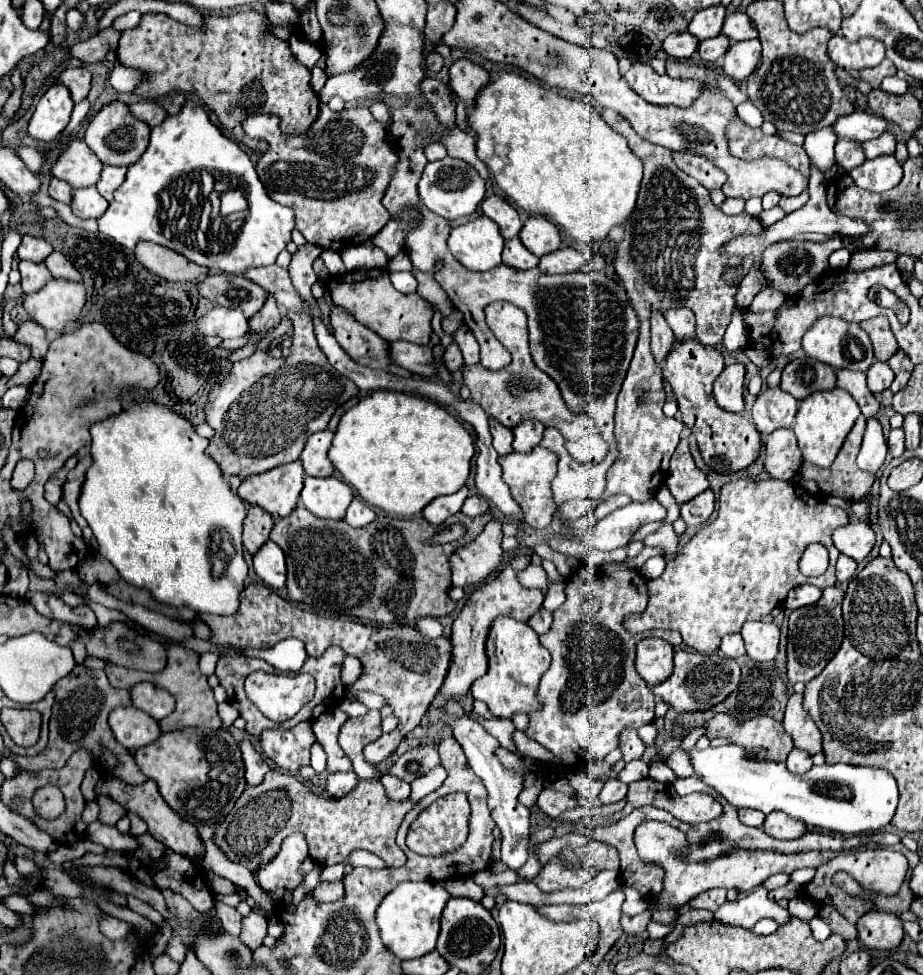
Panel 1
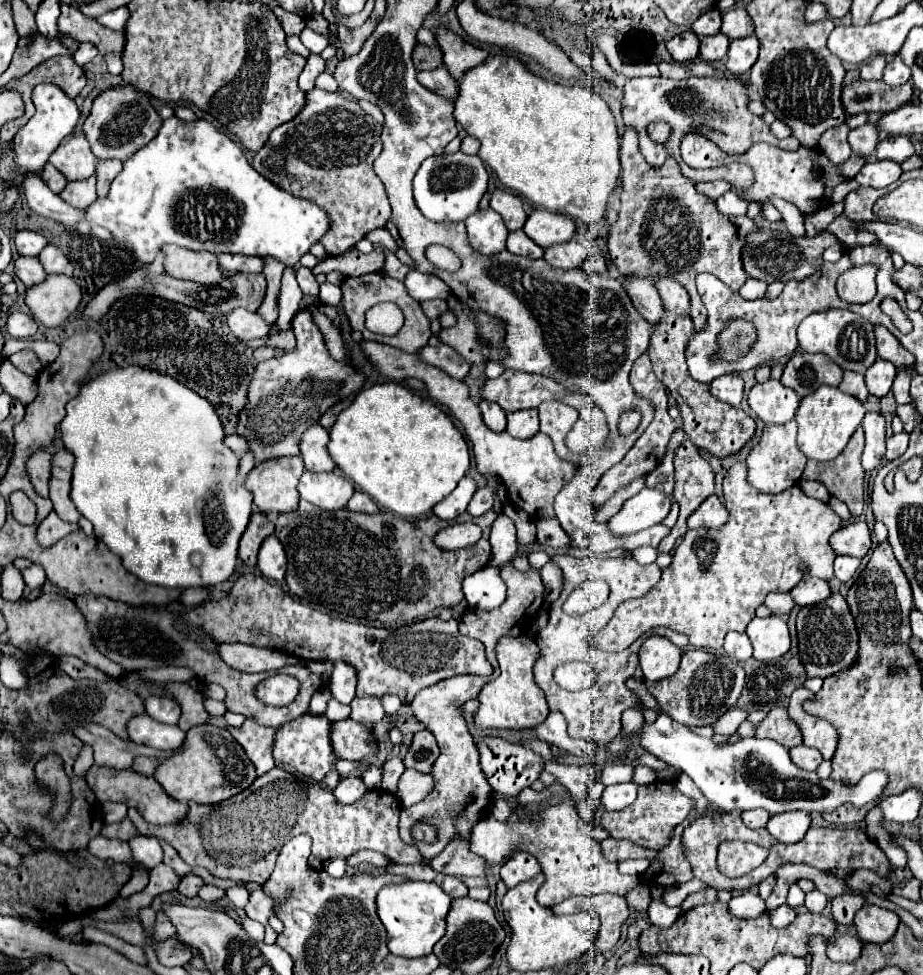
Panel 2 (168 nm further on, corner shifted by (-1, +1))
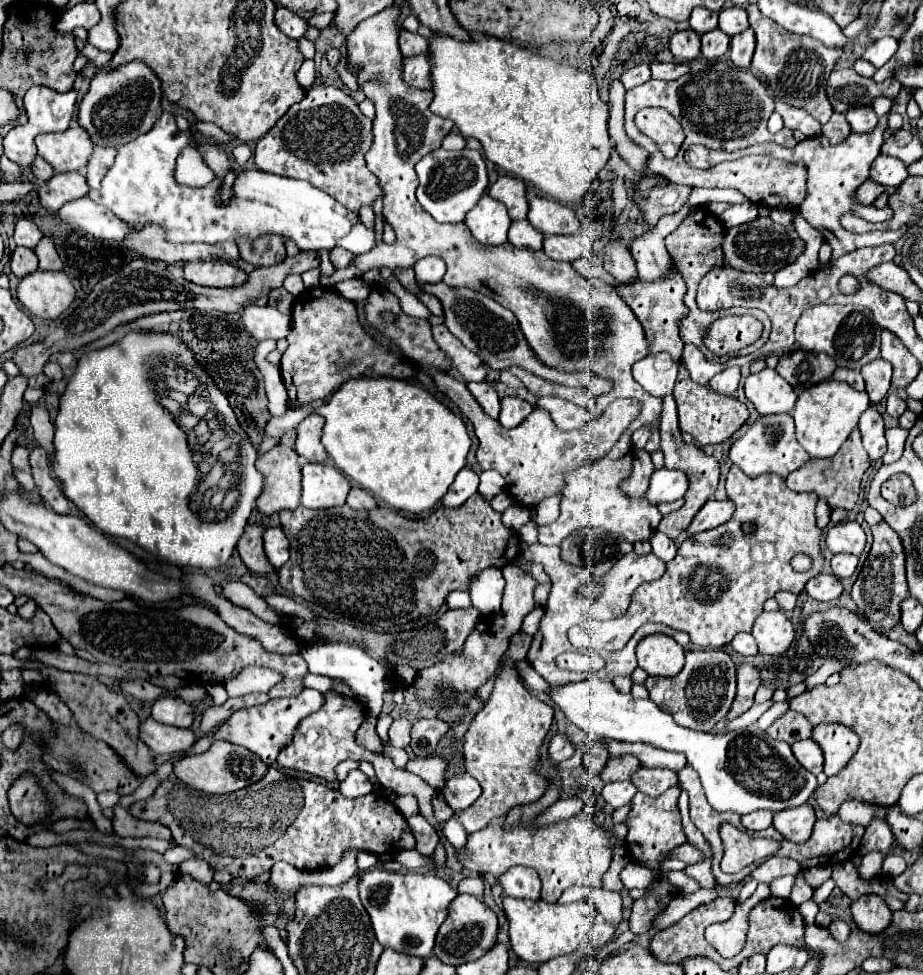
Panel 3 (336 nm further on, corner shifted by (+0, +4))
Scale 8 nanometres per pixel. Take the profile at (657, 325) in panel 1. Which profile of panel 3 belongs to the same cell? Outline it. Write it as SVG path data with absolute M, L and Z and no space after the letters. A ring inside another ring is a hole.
M607 242L603 252L605 252L603 266L611 276L615 276L623 284L637 280L635 260L631 258L629 248L623 242Z

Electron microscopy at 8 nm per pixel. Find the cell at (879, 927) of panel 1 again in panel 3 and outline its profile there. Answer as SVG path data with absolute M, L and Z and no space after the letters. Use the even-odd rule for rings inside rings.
M871 894L851 902L851 914L855 924L867 934L879 934L891 924L891 910L883 898Z

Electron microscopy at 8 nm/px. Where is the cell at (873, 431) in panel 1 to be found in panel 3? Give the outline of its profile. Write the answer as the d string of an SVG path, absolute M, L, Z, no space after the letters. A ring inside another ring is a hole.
M869 406L861 418L859 418L859 426L861 430L861 438L863 438L863 446L869 454L871 460L879 460L885 454L885 434L883 434L883 418L881 414Z

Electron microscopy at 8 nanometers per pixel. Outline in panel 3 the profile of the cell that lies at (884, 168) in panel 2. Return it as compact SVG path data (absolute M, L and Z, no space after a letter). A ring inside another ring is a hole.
M879 154L871 166L871 180L883 186L901 186L907 178L907 166L897 158Z

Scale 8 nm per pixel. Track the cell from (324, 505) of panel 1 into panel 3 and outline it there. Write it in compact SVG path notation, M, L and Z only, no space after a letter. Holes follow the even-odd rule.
M331 464L303 466L303 498L301 504L313 510L343 506L349 494L349 480Z

